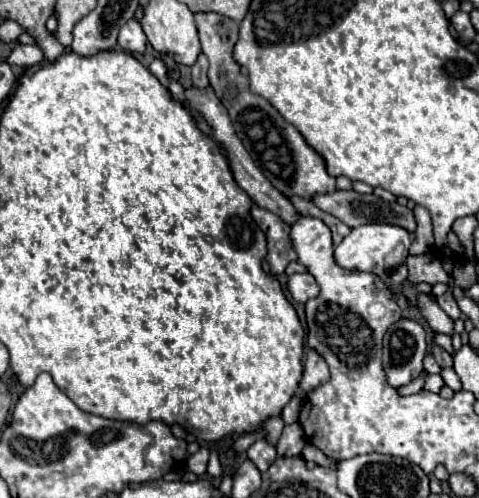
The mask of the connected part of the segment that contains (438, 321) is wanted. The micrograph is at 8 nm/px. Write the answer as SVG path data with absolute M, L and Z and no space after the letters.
M429 302L429 306L425 306L425 314L423 314L429 322L429 326L433 328L433 332L441 332L441 334L453 334L453 320L439 308L437 302Z

